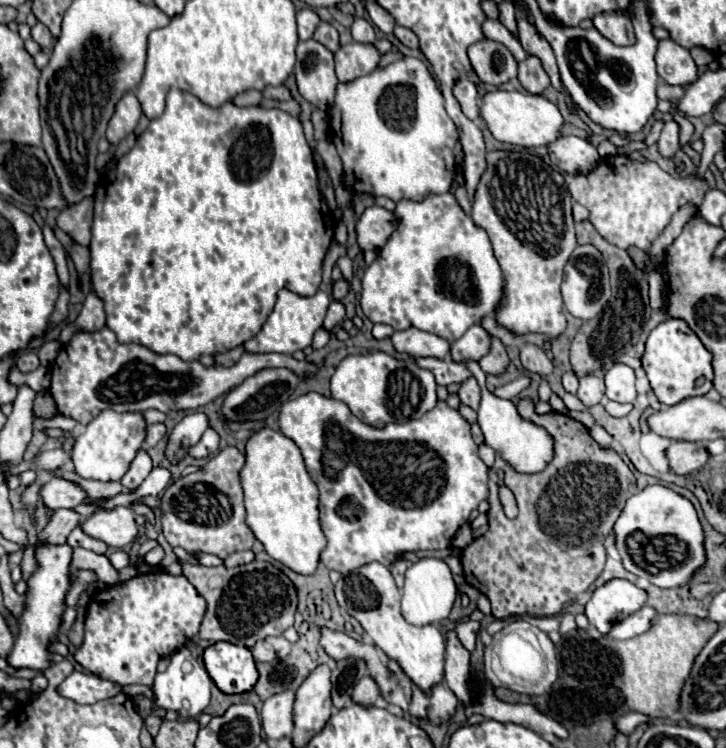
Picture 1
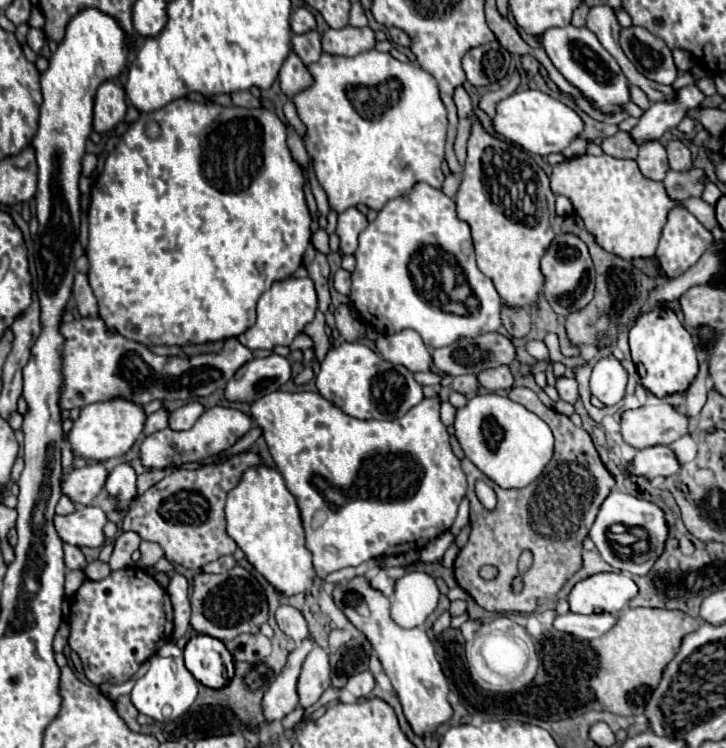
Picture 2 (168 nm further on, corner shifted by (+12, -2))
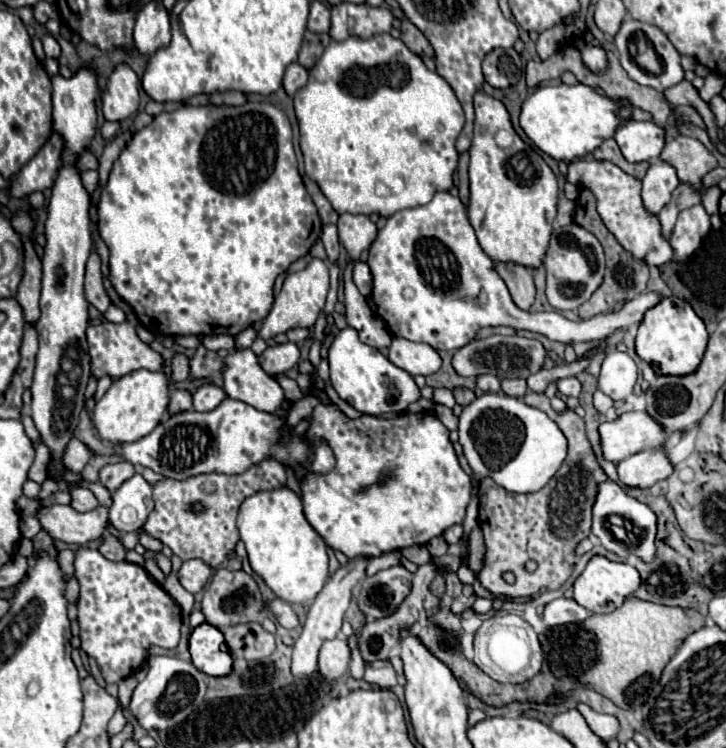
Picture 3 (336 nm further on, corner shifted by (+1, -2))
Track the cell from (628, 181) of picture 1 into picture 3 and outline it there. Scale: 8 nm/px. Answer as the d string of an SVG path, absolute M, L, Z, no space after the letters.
M577 160L569 166L567 182L575 186L587 186L595 194L597 200L597 212L601 220L605 222L607 230L617 238L617 242L633 252L635 258L645 260L649 266L661 266L673 258L673 248L669 242L661 236L659 218L651 216L643 204L641 204L641 182L629 174L625 174L621 168L617 168L611 162L585 162Z

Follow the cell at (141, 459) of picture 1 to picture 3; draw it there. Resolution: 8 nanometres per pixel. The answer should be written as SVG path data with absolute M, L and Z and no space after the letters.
M135 474L113 494L113 506L109 508L109 522L119 532L135 532L153 510L153 486L145 482L141 474Z

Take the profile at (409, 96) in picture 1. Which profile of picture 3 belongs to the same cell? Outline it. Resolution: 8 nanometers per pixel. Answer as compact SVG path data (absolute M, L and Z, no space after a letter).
M373 34L371 38L349 36L341 42L331 40L327 50L319 58L319 62L309 70L309 80L303 86L303 90L297 90L293 102L295 102L295 116L299 122L299 146L301 146L301 152L305 158L305 172L319 186L321 194L331 202L331 206L337 214L345 214L345 212L365 214L365 216L379 214L379 216L389 218L397 210L423 206L433 198L435 192L449 190L453 186L453 172L457 168L457 158L459 158L459 154L455 150L455 142L465 124L463 108L461 108L455 92L451 90L451 86L437 72L427 70L423 60L417 54L413 54L399 38L393 38L391 34Z

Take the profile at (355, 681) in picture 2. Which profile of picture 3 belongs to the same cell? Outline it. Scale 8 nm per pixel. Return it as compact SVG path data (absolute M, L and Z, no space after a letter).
M389 660L367 662L365 664L365 680L379 688L393 688L397 684L397 674Z

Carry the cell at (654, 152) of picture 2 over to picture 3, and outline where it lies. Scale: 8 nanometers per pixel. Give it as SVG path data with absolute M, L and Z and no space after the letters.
M657 160L655 164L651 164L651 168L647 170L645 178L643 178L643 190L641 190L641 200L643 206L649 214L659 214L661 208L669 202L673 190L679 186L675 168Z

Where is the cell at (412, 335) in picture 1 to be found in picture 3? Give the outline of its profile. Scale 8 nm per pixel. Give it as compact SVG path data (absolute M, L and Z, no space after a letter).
M393 338L393 344L389 346L389 360L411 376L429 376L441 368L437 350L433 350L429 344L411 342L405 338Z

